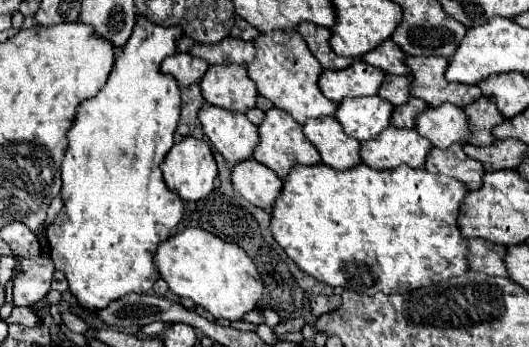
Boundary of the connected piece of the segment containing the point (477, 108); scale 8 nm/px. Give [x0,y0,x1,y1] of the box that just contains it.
[463,97,505,147]

